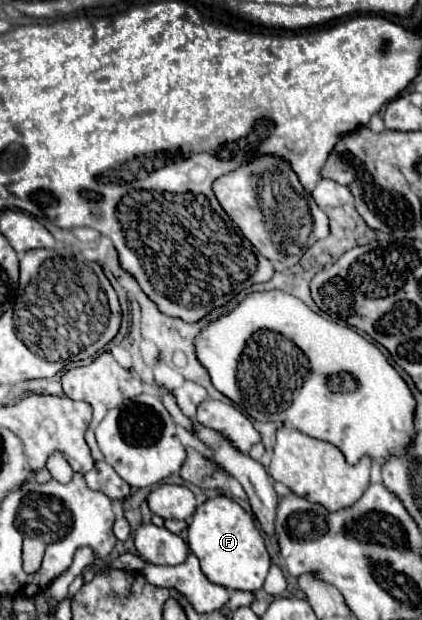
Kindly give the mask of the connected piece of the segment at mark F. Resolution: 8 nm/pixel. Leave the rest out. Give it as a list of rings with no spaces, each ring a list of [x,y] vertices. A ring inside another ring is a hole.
[[[217,496],[197,506],[189,522],[189,548],[199,558],[203,574],[227,590],[261,590],[267,578],[271,560],[265,540],[255,526],[255,520],[235,500]]]

